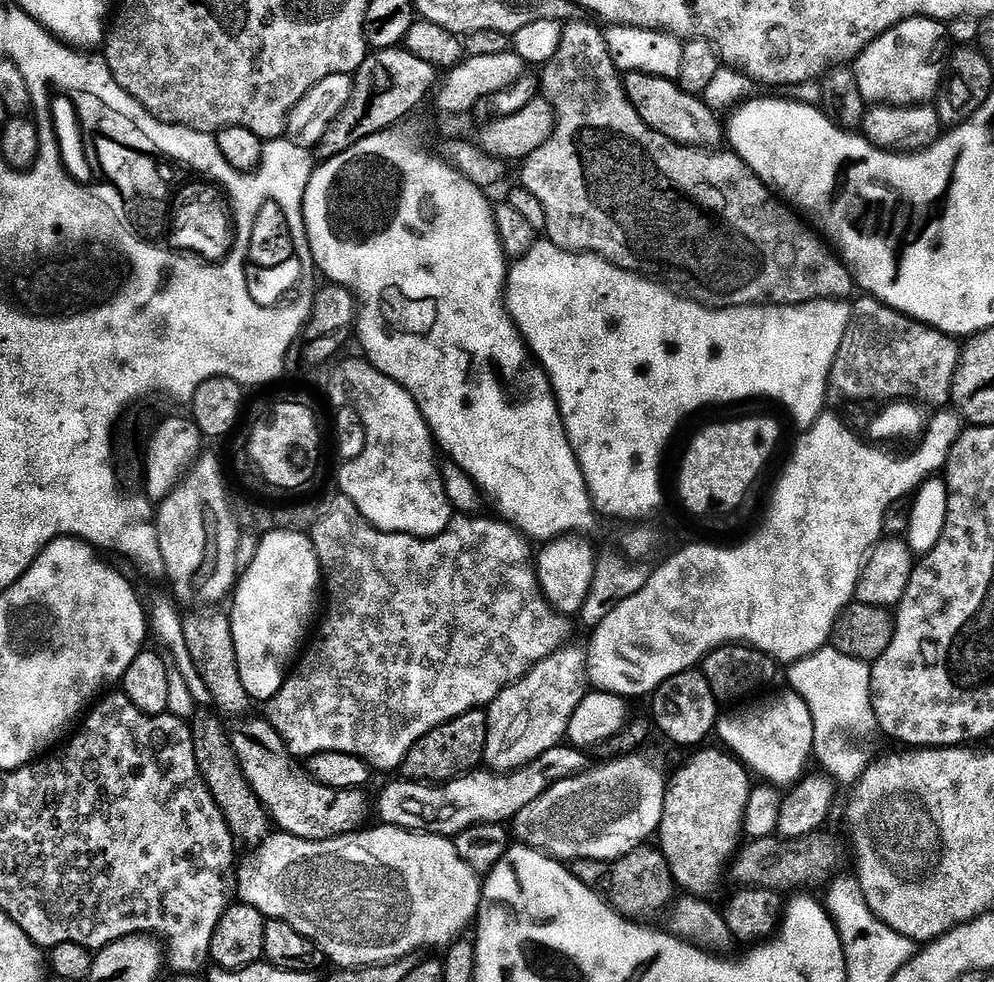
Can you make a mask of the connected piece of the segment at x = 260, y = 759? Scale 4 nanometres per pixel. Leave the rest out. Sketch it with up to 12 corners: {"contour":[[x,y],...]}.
{"contour":[[287,755],[236,756],[279,831],[329,840],[365,827],[361,789],[322,786]]}

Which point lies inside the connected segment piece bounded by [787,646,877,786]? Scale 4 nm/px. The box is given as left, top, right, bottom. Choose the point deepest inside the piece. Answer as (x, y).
(838, 689)

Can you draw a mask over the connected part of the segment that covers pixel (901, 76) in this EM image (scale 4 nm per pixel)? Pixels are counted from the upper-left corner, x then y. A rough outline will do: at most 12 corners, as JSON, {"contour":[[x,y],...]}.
{"contour":[[915,16],[854,61],[872,106],[931,105],[947,27]]}

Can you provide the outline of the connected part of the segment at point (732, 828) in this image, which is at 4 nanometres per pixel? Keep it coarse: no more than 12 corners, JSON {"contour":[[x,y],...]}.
{"contour":[[719,747],[667,781],[658,847],[699,898],[741,847],[754,787]]}

